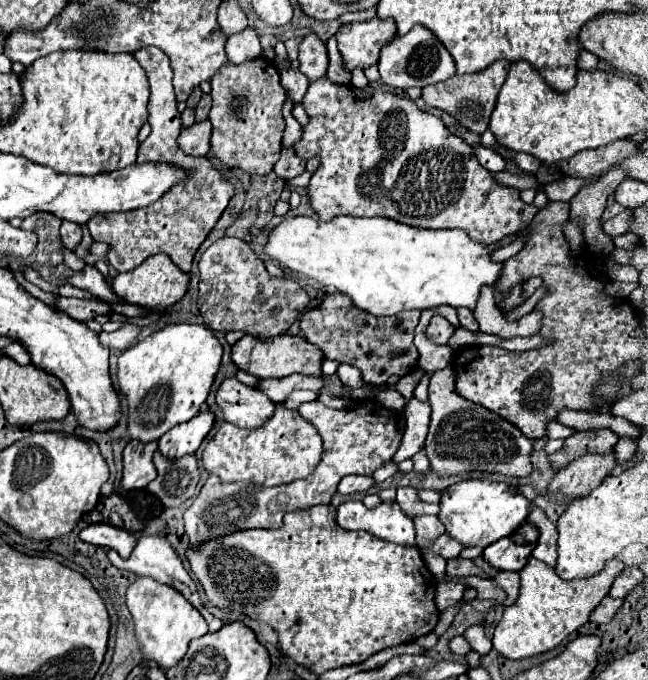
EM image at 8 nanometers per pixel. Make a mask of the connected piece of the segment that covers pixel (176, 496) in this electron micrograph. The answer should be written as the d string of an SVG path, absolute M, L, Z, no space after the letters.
M156 451L154 465L158 477L146 489L154 493L164 507L180 507L194 495L200 479L196 453L184 455L180 459L166 459L160 451Z

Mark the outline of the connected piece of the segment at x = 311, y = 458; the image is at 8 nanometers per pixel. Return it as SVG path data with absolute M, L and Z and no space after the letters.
M282 403L276 405L276 413L268 425L260 429L250 429L244 437L244 429L222 423L218 433L208 441L202 461L204 467L218 475L224 483L230 481L252 481L262 487L274 487L282 483L292 483L298 477L308 477L316 469L322 457L322 441L316 429L302 421L298 411L286 409Z

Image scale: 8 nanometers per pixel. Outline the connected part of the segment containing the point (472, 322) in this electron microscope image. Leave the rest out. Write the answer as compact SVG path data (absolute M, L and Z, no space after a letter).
M460 309L458 311L458 319L460 319L460 325L472 333L478 333L478 325L476 325L476 319L474 319L473 312L470 309Z

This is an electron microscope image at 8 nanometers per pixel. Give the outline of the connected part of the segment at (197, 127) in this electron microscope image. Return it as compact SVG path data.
M210 121L194 123L192 127L182 129L182 133L178 137L178 145L186 155L204 157L210 151L210 133L212 133Z

